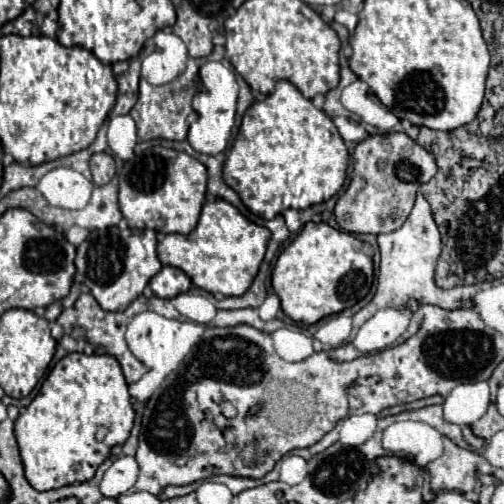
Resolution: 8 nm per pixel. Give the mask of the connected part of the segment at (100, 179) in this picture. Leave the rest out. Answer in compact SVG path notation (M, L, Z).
M98 152L90 158L90 170L92 170L92 180L94 184L102 186L108 184L112 180L112 176L116 174L116 164L114 158L106 152Z

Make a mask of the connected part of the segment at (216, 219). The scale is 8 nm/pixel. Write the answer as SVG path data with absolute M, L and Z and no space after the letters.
M216 200L204 204L200 220L190 234L166 234L164 240L158 242L158 258L162 264L184 270L198 288L210 294L220 292L224 296L238 296L244 294L246 286L254 280L264 260L268 240L270 230L250 222L230 202Z

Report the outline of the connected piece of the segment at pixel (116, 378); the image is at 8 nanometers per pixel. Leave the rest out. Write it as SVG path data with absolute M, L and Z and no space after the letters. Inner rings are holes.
M72 352L64 356L42 382L40 392L30 402L30 406L18 416L14 434L20 446L20 456L24 462L26 478L36 490L54 490L74 482L86 482L94 476L96 468L110 456L114 446L122 446L134 424L134 410L130 402L128 384L124 380L122 368L114 356L108 354L84 354ZM100 428L106 428L104 438L96 438Z

